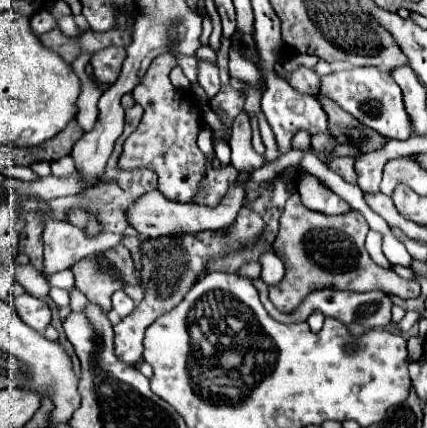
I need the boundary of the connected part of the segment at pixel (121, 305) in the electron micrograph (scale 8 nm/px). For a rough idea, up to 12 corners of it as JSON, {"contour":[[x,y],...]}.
{"contour":[[123,290],[113,294],[113,310],[121,318],[135,310]]}

